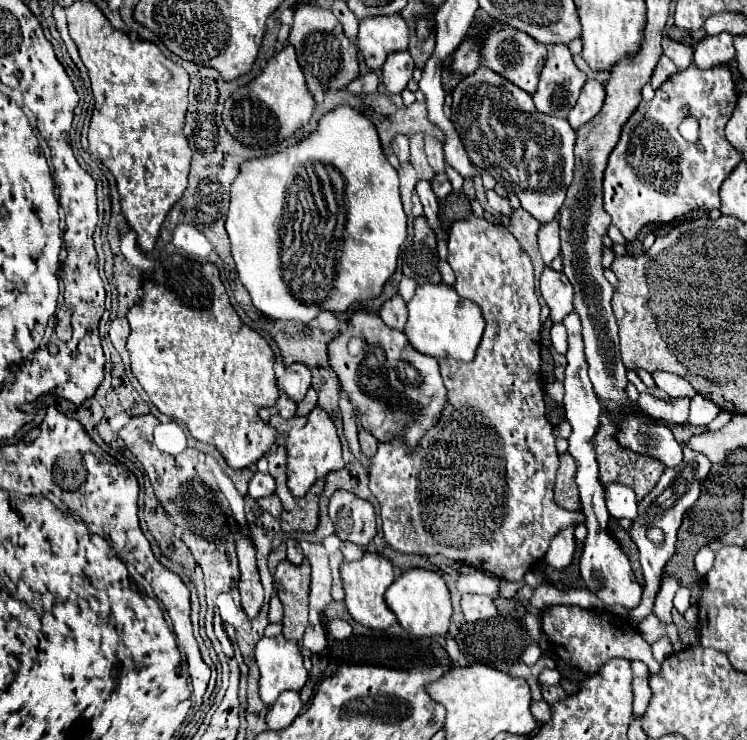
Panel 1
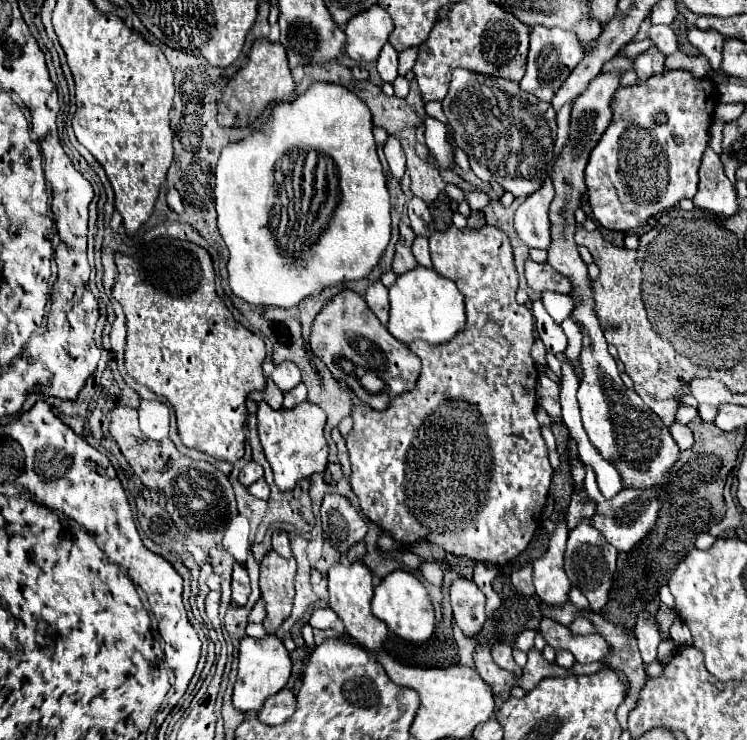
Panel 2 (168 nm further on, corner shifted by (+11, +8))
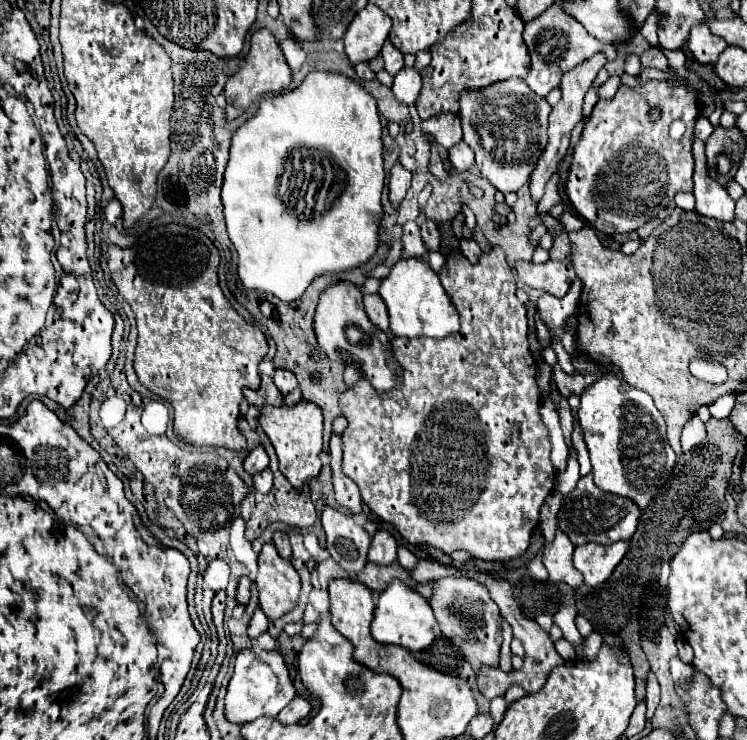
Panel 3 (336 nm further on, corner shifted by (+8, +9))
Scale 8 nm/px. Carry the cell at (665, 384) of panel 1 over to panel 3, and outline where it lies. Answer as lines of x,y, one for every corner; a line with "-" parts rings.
691,360
689,370
695,378
705,380
705,382
713,382
713,384
725,382
725,372
727,372
723,364
711,362
711,360

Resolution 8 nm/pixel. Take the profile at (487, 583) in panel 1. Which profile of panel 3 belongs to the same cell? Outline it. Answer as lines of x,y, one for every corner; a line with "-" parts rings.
399,546
399,548
397,548
397,562
399,562
405,570
411,570
411,568
415,568
417,558
415,558
415,554
409,552
405,546

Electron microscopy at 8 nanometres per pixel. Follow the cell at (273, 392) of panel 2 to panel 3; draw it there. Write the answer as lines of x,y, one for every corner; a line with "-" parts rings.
265,374
261,376
261,386
259,386
257,394
263,398
265,404
271,404
271,406
281,406
283,404
283,396
279,394
271,376
265,376

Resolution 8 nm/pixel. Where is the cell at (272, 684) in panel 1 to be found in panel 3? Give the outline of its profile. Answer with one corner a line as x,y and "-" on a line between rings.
253,648
253,650
247,650
247,654
237,654
235,670
225,696
225,718
229,722
247,724
261,716
275,718
293,698
295,698
295,686
277,650
265,652
265,650

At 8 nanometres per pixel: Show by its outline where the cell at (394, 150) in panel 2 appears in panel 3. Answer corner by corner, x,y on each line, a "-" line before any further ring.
395,164
389,176
389,202
393,208
401,206
401,200
405,198
409,186
411,186
411,172
405,170
401,164

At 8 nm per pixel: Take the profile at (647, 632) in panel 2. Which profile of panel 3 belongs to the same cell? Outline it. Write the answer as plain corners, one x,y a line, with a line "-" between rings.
649,674
649,680
647,680
647,714
645,714
647,720
653,718
657,704
659,704
659,684
657,684
655,676

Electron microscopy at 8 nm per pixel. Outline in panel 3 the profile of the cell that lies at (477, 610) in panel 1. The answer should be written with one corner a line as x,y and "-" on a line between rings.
439,578
431,582
431,598
429,604
439,622
441,634
451,640
463,654
463,658
471,664
475,676
481,668
497,668
499,666
499,650
501,650
501,614
495,602
483,586
471,578

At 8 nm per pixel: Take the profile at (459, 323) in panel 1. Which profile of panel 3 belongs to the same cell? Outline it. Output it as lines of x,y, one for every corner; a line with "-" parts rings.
403,258
399,260
387,278
379,284
379,296
383,298
389,320
391,320
391,332
395,336
405,338
445,338
459,330
459,318
455,314
455,308
451,306
451,298
447,298
437,272
431,270
427,260
423,258

